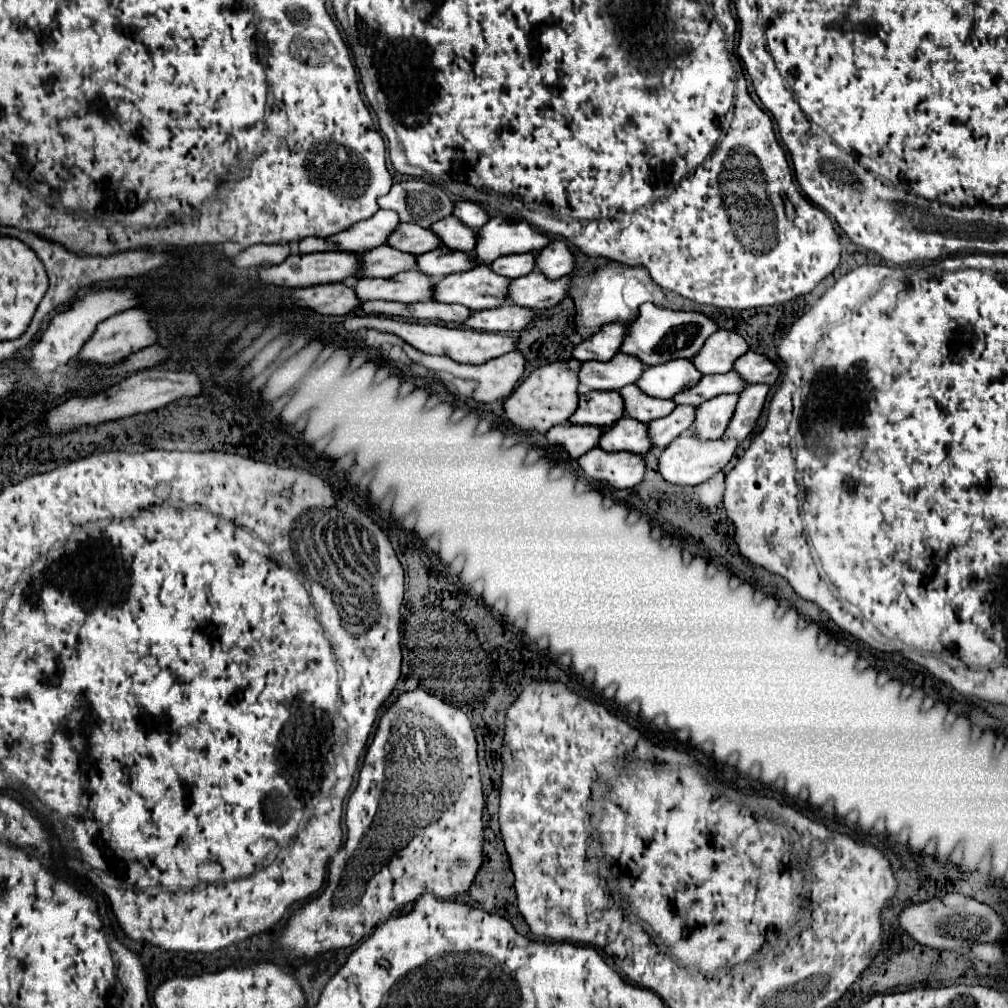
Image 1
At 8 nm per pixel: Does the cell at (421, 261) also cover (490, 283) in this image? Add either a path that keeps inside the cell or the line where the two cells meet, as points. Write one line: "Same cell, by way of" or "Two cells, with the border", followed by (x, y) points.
Two cells, with the border (435, 280), (445, 278), (446, 276), (449, 276), (450, 274), (456, 272), (467, 272), (468, 270), (474, 269), (476, 268), (476, 266), (479, 265)

